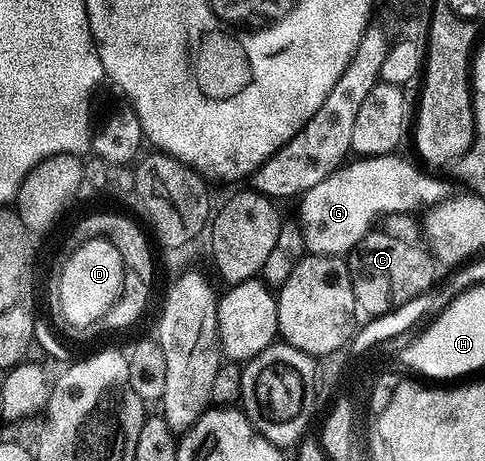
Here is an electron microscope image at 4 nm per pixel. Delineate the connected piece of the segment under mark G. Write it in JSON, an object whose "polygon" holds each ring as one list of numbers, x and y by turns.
{"polygon":[[366,155,346,161,300,196,299,224,308,254,348,256,359,240,374,230,376,219,417,213,420,207,432,209,450,194,447,184,424,175,415,164,399,156]]}

